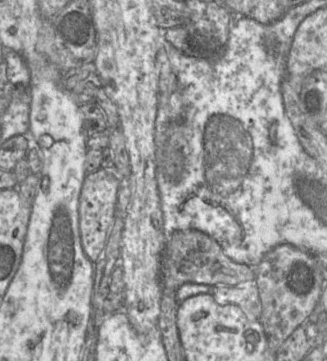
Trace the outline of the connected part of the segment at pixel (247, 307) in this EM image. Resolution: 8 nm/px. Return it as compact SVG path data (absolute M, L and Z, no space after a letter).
M255 283L228 286L219 284L212 287L211 295L219 305L237 305L250 321L260 321L261 301Z

